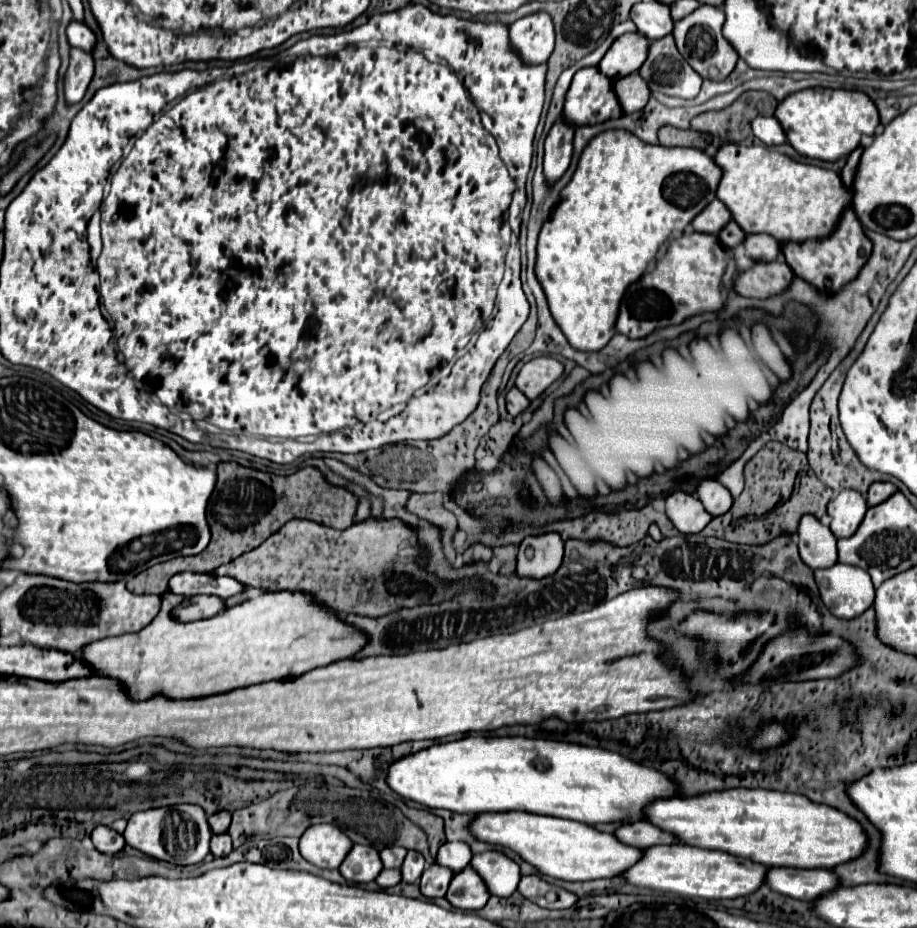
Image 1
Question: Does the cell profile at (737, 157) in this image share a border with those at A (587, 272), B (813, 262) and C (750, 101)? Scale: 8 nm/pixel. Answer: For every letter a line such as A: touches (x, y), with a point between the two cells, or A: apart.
A: touches (719, 178)
B: touches (818, 237)
C: touches (731, 142)

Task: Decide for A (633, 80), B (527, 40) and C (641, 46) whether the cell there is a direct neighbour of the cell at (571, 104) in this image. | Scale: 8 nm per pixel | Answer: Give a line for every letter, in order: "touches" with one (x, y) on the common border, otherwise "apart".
A: touches (617, 97)
B: apart
C: touches (604, 75)

